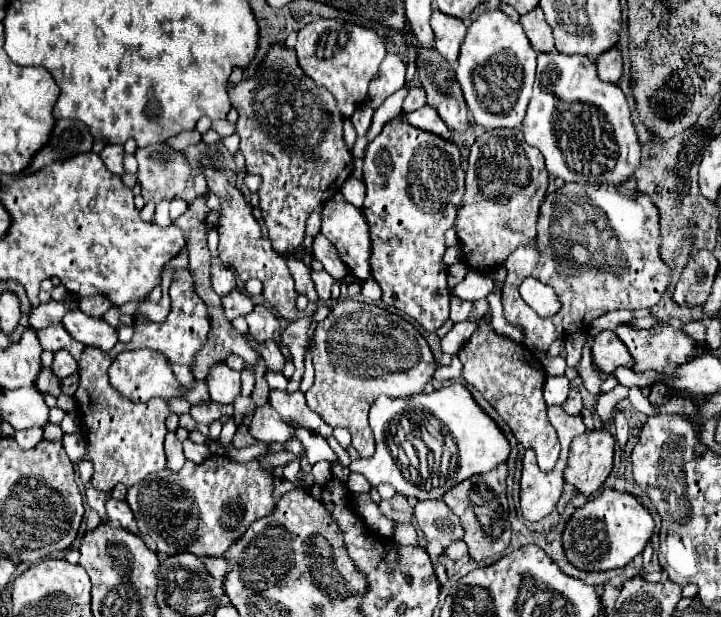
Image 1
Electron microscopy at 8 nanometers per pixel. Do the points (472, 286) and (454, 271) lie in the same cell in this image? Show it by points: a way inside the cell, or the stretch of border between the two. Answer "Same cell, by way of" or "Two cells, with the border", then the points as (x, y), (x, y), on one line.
Two cells, with the border (451, 289), (453, 287), (458, 286), (458, 284), (464, 278), (466, 278), (466, 274), (469, 269)

